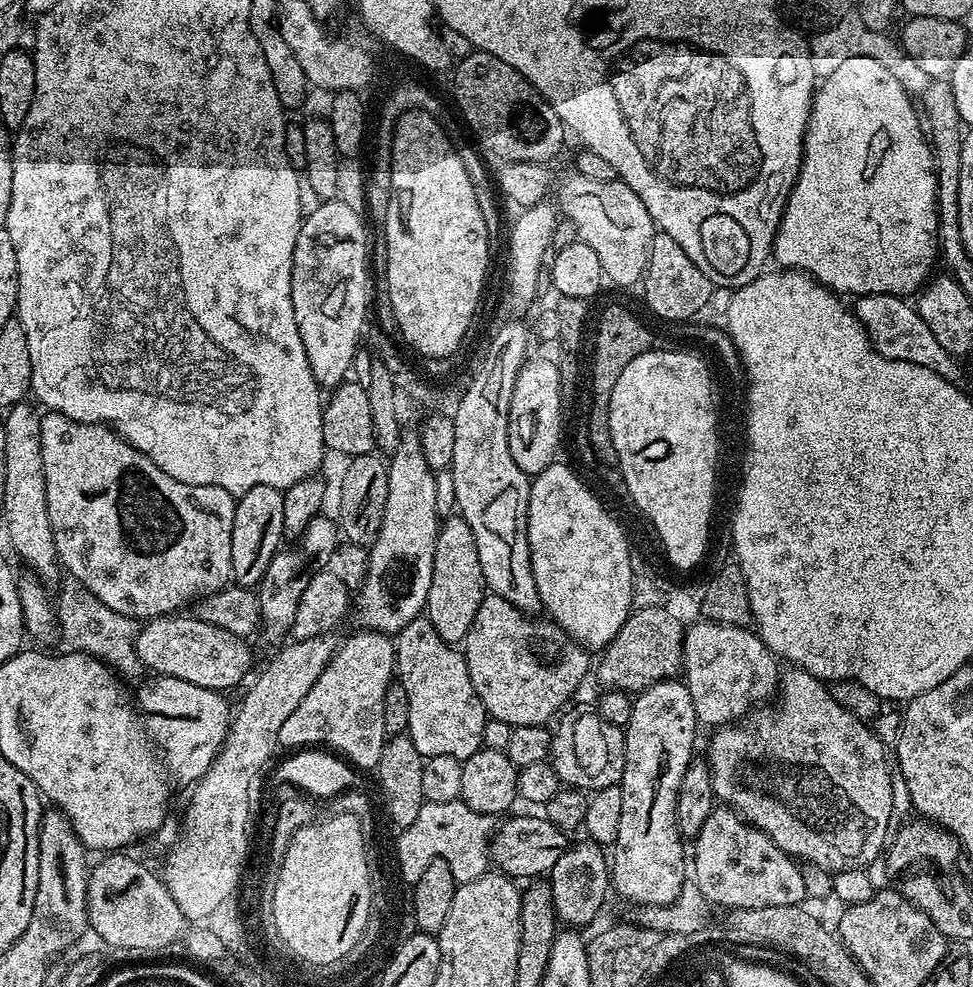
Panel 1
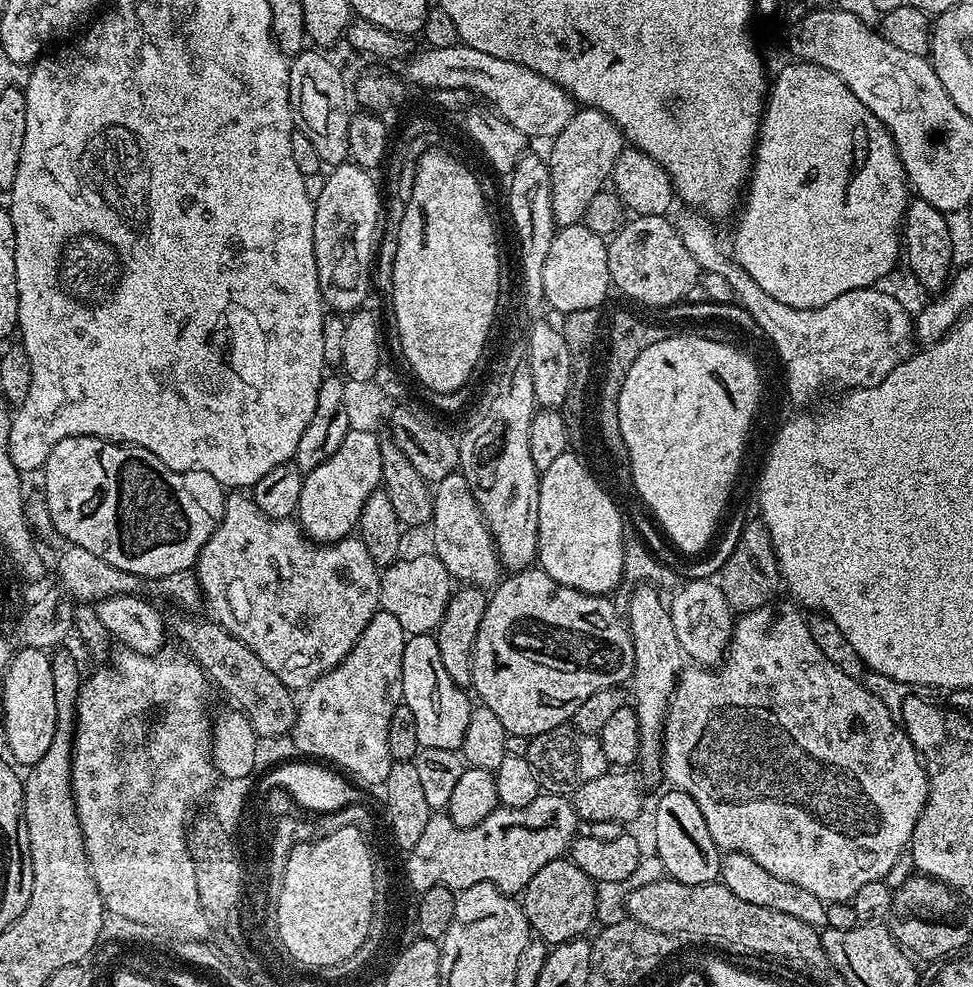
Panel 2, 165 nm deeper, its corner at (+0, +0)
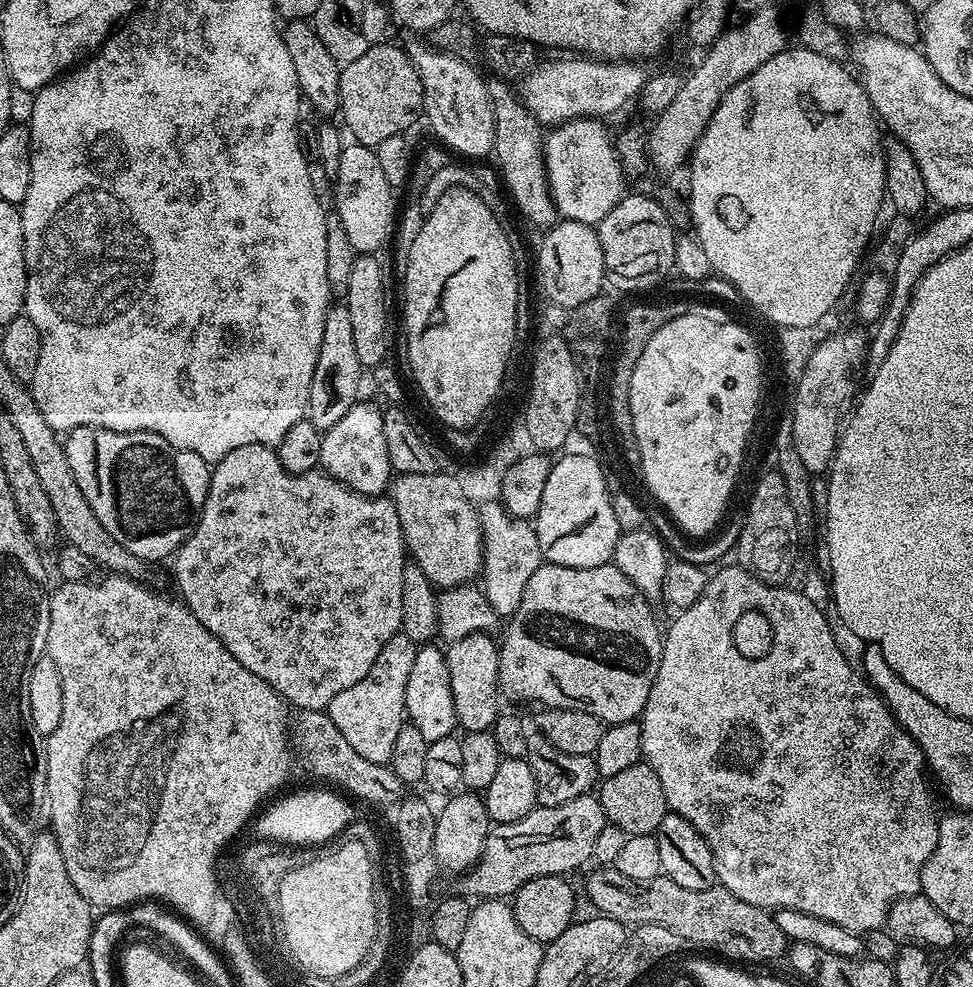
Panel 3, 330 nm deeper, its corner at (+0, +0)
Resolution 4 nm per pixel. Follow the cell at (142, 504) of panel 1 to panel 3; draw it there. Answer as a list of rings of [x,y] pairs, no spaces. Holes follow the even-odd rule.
[[[76,428],[67,433],[63,441],[64,453],[74,472],[78,490],[86,494],[90,510],[106,526],[114,542],[122,542],[130,554],[153,562],[167,561],[190,538],[196,529],[198,518],[204,509],[208,483],[212,477],[209,461],[190,454],[190,450],[178,450],[158,434],[149,432],[115,432],[101,428]]]

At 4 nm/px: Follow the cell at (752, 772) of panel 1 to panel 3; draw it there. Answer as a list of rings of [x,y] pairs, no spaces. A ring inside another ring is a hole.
[[[735,562],[729,564],[729,568],[720,568],[716,573],[713,571],[709,575],[706,590],[702,590],[702,594],[690,607],[679,609],[675,613],[676,617],[673,618],[672,625],[669,628],[667,625],[666,631],[663,633],[664,645],[662,646],[662,658],[658,662],[658,674],[654,678],[654,686],[650,686],[650,698],[646,698],[644,712],[638,717],[638,723],[642,730],[643,759],[652,767],[654,774],[658,774],[658,782],[662,782],[662,790],[666,794],[669,809],[682,818],[686,818],[686,822],[690,822],[690,826],[694,826],[694,830],[698,830],[698,834],[702,834],[702,838],[710,846],[710,854],[714,862],[719,887],[730,890],[730,894],[734,894],[734,898],[742,898],[742,902],[750,902],[750,906],[758,906],[765,910],[782,908],[798,910],[807,916],[813,916],[826,922],[834,922],[834,926],[842,926],[842,930],[850,930],[857,934],[863,934],[875,928],[883,929],[887,925],[888,912],[892,908],[893,902],[907,896],[917,895],[920,892],[922,870],[926,866],[930,854],[934,854],[934,850],[938,846],[940,820],[938,815],[936,816],[935,806],[932,805],[932,792],[928,789],[930,776],[926,771],[922,750],[918,746],[918,742],[914,742],[914,738],[910,738],[910,734],[906,734],[902,725],[893,718],[892,711],[885,706],[881,696],[873,692],[871,684],[864,679],[855,667],[846,662],[845,658],[842,658],[841,651],[835,646],[833,635],[830,634],[830,629],[826,626],[826,619],[823,617],[822,610],[818,610],[817,606],[814,606],[814,603],[810,602],[810,599],[806,598],[795,587],[792,589],[788,588],[789,586],[764,584],[758,578],[754,578],[746,569],[740,567],[739,564]]]

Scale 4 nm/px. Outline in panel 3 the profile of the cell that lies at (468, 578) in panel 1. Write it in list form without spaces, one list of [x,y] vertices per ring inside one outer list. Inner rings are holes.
[[[486,632],[470,634],[466,638],[458,638],[458,642],[447,645],[446,666],[450,670],[450,694],[454,694],[454,714],[457,725],[465,733],[487,732],[502,711],[502,693],[500,691],[500,645]]]

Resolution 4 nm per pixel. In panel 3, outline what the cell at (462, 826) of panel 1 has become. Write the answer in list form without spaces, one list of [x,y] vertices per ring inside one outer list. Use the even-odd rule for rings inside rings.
[[[595,795],[579,796],[553,808],[537,806],[526,818],[509,824],[497,824],[489,831],[476,865],[459,877],[459,895],[465,898],[508,898],[526,882],[539,876],[564,876],[592,860],[594,841],[605,826],[604,811]]]

